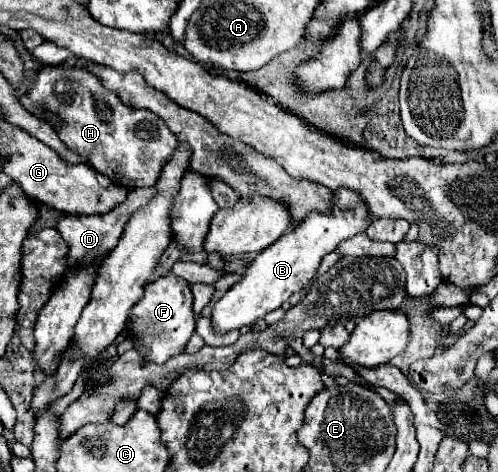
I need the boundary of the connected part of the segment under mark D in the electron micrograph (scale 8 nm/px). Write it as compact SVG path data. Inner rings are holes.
M145 187L145 189L131 189L125 203L121 203L119 207L115 207L113 211L105 213L105 215L87 215L87 217L63 217L59 219L59 225L57 225L57 231L61 233L61 237L65 239L65 243L69 245L69 269L67 269L67 275L77 267L77 265L83 265L83 263L89 263L89 261L95 261L99 263L111 249L117 247L119 243L119 237L129 221L129 217L133 215L133 211L137 211L139 207L147 205L151 201L151 197L157 195L157 187Z

